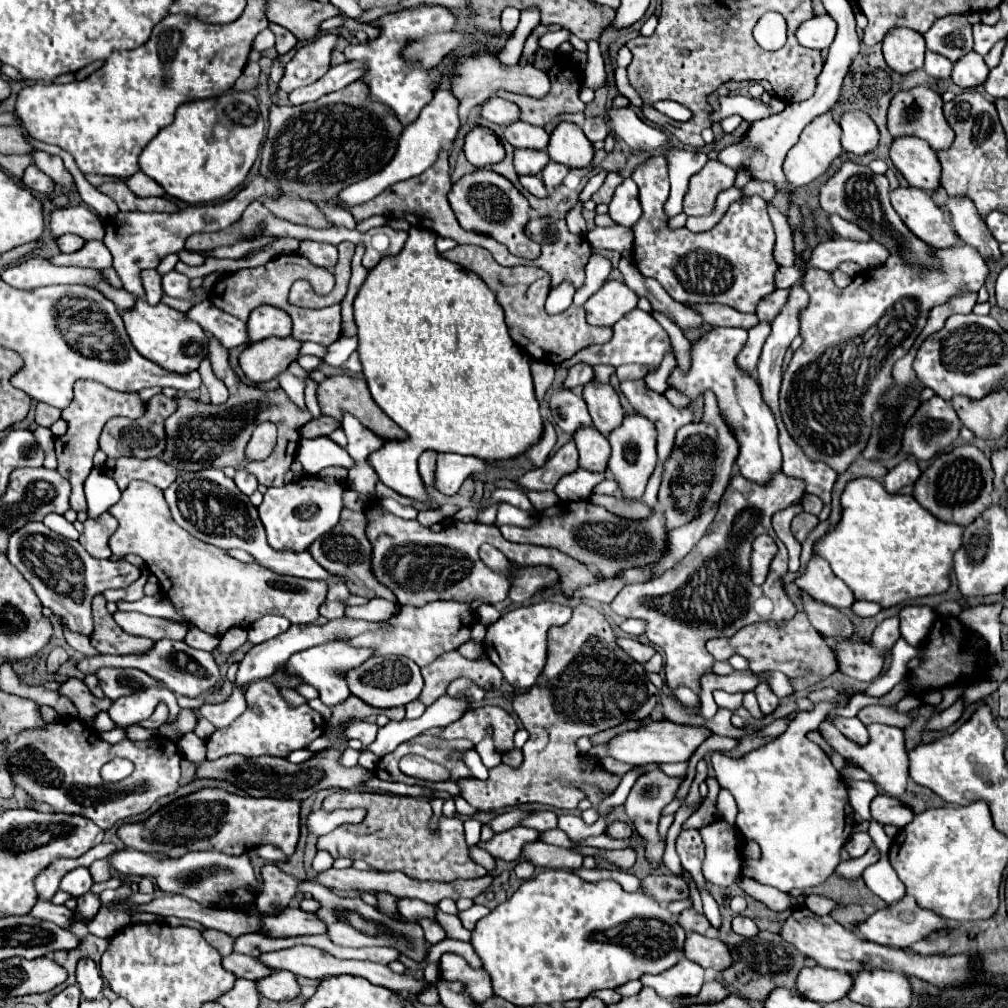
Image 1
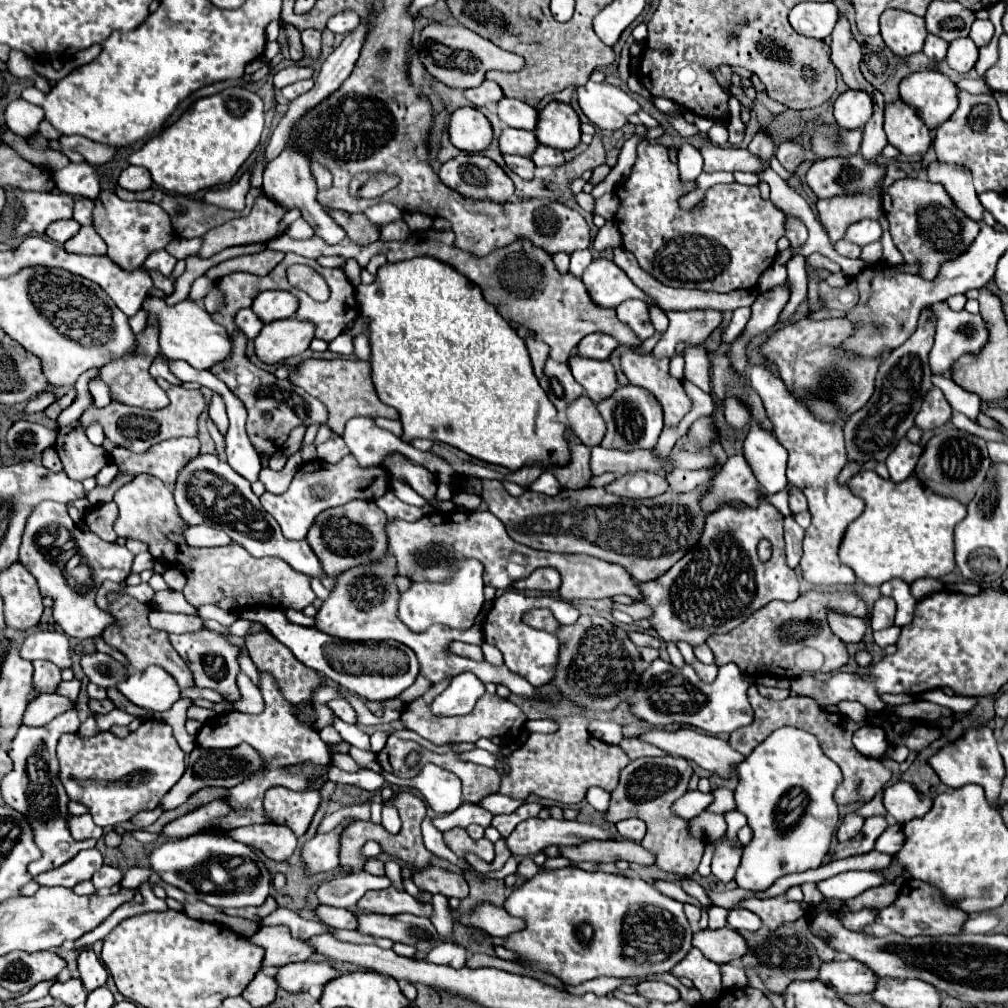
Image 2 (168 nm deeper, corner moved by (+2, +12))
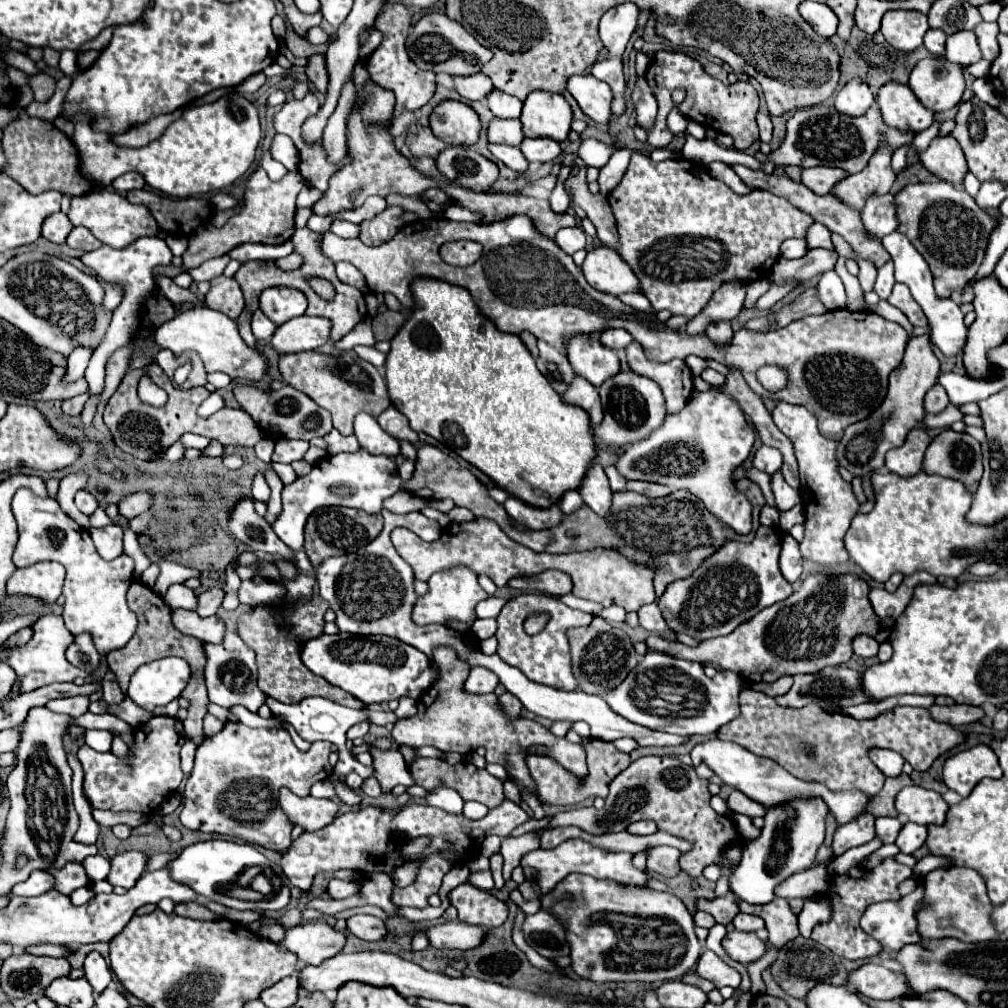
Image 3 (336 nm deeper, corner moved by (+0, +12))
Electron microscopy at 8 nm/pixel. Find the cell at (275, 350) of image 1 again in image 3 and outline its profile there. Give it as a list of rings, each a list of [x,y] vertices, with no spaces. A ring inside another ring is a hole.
[[[303,314],[277,326],[275,334],[271,336],[271,346],[277,354],[315,350],[329,340],[329,330],[331,322],[327,318]]]

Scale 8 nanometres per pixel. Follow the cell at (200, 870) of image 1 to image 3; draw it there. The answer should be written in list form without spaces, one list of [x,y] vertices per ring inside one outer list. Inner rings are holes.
[[[209,840],[209,842],[197,842],[187,848],[183,848],[169,864],[167,870],[175,882],[187,884],[193,888],[199,896],[205,896],[213,902],[219,902],[227,908],[235,910],[281,910],[289,902],[289,886],[287,890],[279,890],[273,898],[263,900],[263,902],[247,902],[247,900],[237,900],[225,894],[225,886],[237,880],[237,876],[247,868],[247,866],[271,866],[271,862],[251,844],[237,844],[229,840]]]

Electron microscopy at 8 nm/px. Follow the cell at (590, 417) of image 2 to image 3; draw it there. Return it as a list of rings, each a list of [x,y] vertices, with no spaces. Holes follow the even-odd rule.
[[[575,376],[569,390],[565,392],[563,400],[567,404],[575,404],[575,406],[583,408],[591,418],[591,428],[599,426],[599,422],[603,420],[603,410],[601,410],[601,400],[599,400],[597,388],[593,384],[589,384],[585,378]]]

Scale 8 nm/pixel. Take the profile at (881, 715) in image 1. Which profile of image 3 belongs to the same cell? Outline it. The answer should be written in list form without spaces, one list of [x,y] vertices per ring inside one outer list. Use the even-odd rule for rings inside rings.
[[[953,704],[953,706],[937,706],[929,708],[929,714],[937,718],[937,722],[947,722],[951,726],[965,726],[983,718],[983,710],[979,706],[967,704]]]

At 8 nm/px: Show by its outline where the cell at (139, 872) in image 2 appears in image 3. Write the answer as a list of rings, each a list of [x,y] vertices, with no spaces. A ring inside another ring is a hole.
[[[155,854],[155,856],[151,856],[151,858],[147,860],[147,870],[145,870],[145,874],[163,868],[171,856],[173,856],[173,854]]]

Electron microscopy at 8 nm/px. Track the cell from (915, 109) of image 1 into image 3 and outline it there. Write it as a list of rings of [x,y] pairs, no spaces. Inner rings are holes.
[[[925,58],[913,68],[909,88],[925,108],[933,112],[951,110],[965,90],[963,68],[945,58]]]

